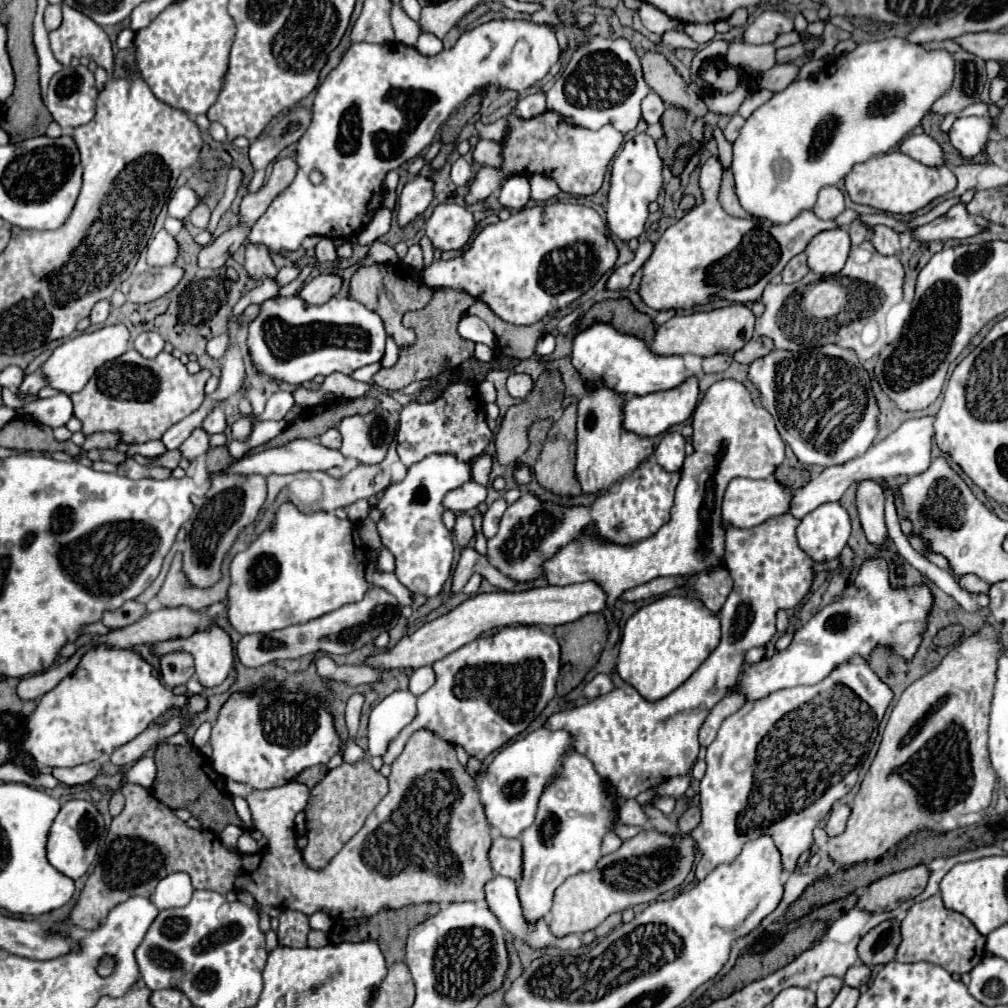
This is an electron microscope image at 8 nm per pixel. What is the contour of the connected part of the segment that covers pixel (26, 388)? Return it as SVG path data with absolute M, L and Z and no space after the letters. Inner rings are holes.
M41 366L33 372L33 374L27 374L25 376L25 380L23 380L23 384L21 384L21 392L25 394L25 396L29 396L29 394L37 394L41 388L45 388L49 384L49 380L45 380L45 376L43 376L43 372L41 372Z

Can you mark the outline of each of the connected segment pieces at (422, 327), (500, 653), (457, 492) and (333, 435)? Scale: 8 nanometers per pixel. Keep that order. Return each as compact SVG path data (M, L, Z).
M437 288L435 294L433 294L433 300L425 308L421 308L417 312L407 312L403 316L403 324L413 328L415 334L417 334L413 352L411 354L401 352L397 364L391 366L391 368L381 368L373 376L373 382L377 386L385 388L385 390L403 390L411 382L437 376L443 370L445 360L451 362L451 366L461 366L467 358L471 358L473 350L475 350L475 344L469 342L469 340L463 340L457 334L457 324L473 302L475 302L475 298L469 296L467 292L461 292L461 290L455 290L455 288Z
M507 626L493 636L475 638L433 664L437 674L435 684L417 696L417 716L391 740L383 762L391 764L401 754L409 736L419 728L427 728L449 744L463 746L469 756L483 760L521 734L539 716L555 696L559 668L559 642L539 626Z
M469 480L445 496L443 508L451 512L469 512L477 508L481 502L485 502L485 498L487 498L487 488L477 484L475 480Z
M329 428L325 434L319 436L319 442L327 448L339 448L341 446L341 434L337 428Z

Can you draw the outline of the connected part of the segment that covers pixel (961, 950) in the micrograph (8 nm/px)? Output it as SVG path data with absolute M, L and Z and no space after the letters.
M939 894L917 902L909 908L901 922L901 944L897 948L897 962L931 962L949 968L951 974L971 972L985 954L985 936L977 932L973 922L955 910L947 910Z

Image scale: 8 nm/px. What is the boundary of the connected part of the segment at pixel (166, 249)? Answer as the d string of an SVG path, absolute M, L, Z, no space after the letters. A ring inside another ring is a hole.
M159 230L155 238L147 244L147 264L149 266L175 264L177 256L179 256L179 244L171 234L167 234L167 230Z

